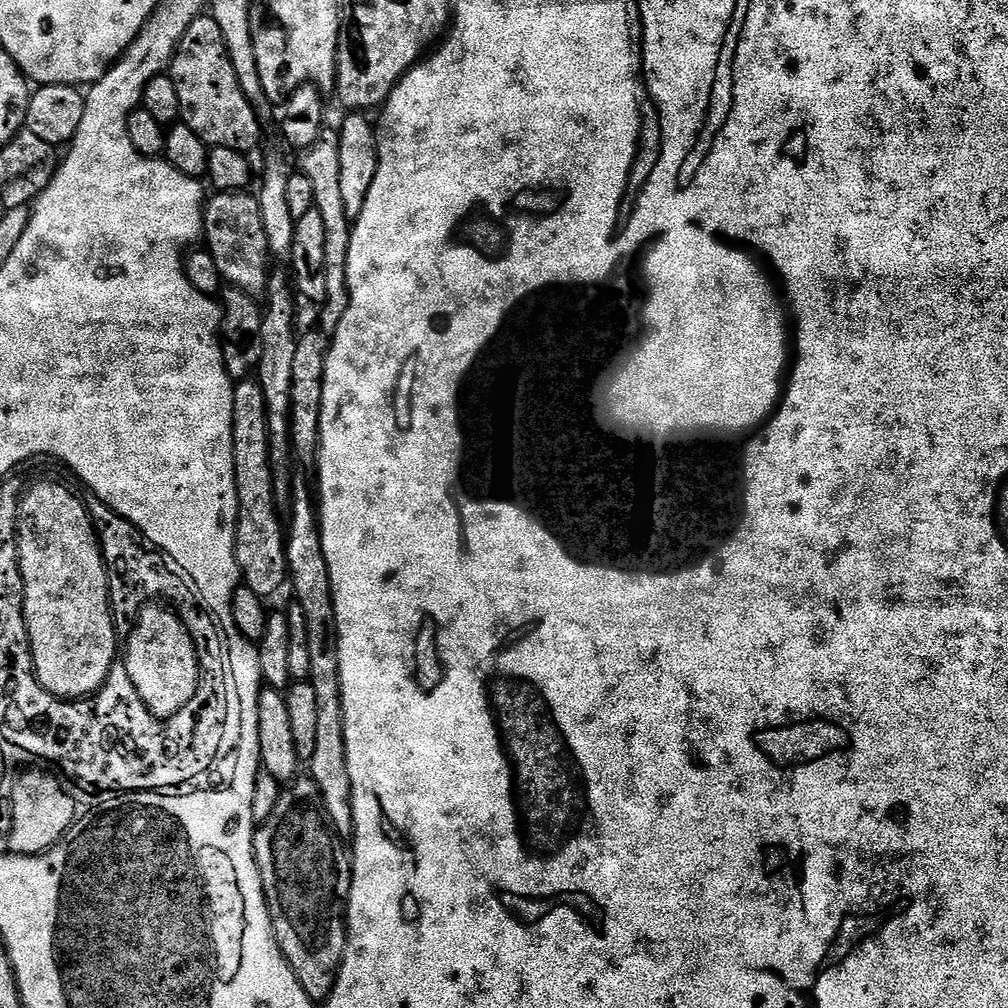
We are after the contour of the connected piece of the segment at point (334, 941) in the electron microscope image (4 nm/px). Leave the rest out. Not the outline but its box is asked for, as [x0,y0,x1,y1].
[254,778,352,1002]

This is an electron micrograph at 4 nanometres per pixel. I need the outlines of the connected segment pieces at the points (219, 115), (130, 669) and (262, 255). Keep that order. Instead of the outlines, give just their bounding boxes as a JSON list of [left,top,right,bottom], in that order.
[[170,14,262,150],[122,602,200,718],[203,191,270,298]]

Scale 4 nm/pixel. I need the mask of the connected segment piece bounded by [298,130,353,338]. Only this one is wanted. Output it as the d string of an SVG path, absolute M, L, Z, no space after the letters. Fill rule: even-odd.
M325 130L312 143L311 148L303 149L304 156L298 164L299 171L305 172L314 182L316 209L322 214L326 226L326 298L320 312L319 331L331 337L338 330L342 318L348 309L348 255L350 254L350 238L352 237L353 221L346 218L346 209L342 203L342 190L339 180L339 131Z

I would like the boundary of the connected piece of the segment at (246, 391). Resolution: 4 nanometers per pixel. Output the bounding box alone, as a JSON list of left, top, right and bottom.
[232,379,288,598]

